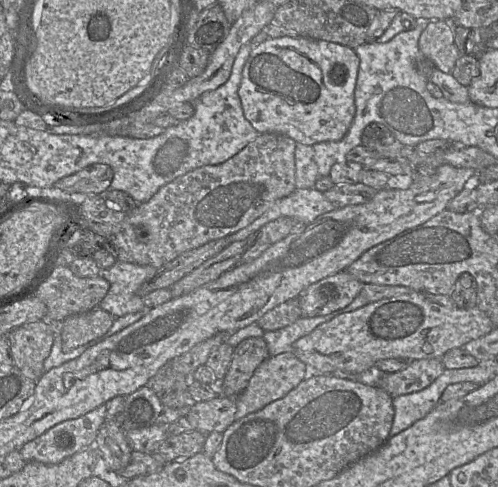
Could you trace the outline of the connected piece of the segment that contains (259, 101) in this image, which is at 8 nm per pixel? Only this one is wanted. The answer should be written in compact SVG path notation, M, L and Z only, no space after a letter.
M279 37L252 48L238 89L244 116L259 133L286 135L297 143L312 145L340 141L353 122L356 108L354 90L360 60L354 49L309 37Z

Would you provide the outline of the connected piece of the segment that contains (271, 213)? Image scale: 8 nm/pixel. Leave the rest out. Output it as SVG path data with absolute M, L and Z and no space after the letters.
M315 187L297 188L292 194L276 200L266 212L252 223L228 235L228 242L235 239L246 240L263 225L280 217L290 217L299 224L308 224L318 216L335 209L335 205Z

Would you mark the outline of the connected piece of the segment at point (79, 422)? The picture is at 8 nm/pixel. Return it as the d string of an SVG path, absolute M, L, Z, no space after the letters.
M101 405L76 419L65 420L27 442L20 450L25 462L54 465L89 447L106 420L106 405Z

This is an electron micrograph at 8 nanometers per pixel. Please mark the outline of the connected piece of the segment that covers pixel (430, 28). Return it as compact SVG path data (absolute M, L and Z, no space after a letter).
M432 20L422 31L419 50L444 73L452 73L461 56L454 40L454 26L446 20Z

